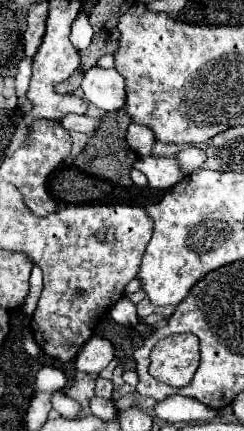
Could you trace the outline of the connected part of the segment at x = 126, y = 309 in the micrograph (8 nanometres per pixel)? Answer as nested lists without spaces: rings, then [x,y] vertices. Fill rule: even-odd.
[[[123,296],[117,304],[111,306],[111,318],[121,326],[131,326],[133,328],[133,326],[139,324],[135,304],[127,296]]]

